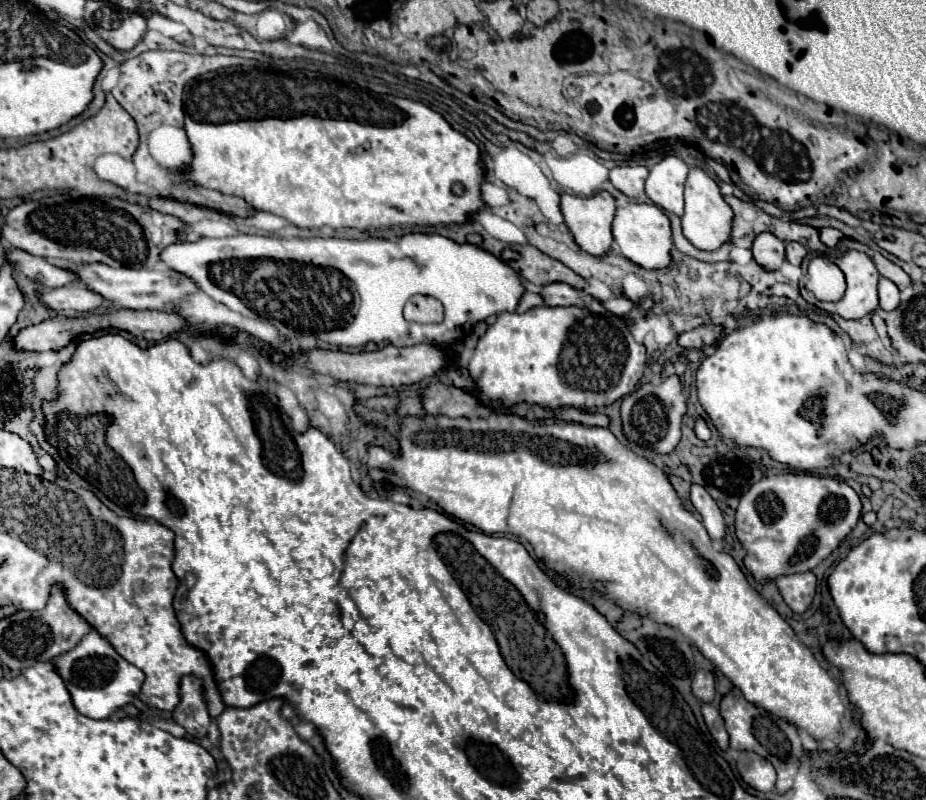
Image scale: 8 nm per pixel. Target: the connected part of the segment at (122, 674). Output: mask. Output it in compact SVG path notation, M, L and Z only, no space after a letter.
M97 630L85 634L73 650L55 656L51 662L65 682L75 710L89 718L109 718L117 708L133 702L145 680L145 674L121 658L115 648L101 634L97 634Z

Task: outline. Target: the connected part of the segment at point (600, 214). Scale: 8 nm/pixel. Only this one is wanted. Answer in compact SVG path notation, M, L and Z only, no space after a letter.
M597 192L589 198L561 194L561 214L575 242L593 256L611 250L611 220L615 216L615 200L609 192Z

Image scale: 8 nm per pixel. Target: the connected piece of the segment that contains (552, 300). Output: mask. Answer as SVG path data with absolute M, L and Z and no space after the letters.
M547 284L539 294L545 306L583 306L593 300L591 296L583 296L581 290L575 290L569 284Z

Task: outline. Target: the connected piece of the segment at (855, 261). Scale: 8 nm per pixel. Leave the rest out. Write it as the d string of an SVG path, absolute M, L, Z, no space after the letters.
M847 250L845 254L835 258L835 264L841 268L847 280L847 290L843 298L837 302L821 302L809 292L801 292L807 298L807 302L815 304L817 308L829 314L839 314L847 320L863 318L867 316L867 312L873 312L879 306L877 300L879 272L871 258L865 252Z

